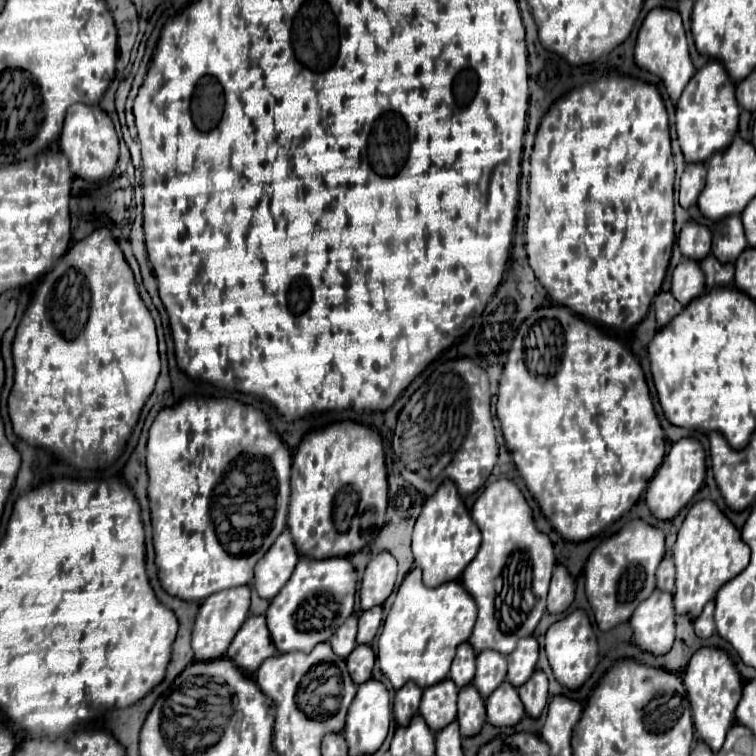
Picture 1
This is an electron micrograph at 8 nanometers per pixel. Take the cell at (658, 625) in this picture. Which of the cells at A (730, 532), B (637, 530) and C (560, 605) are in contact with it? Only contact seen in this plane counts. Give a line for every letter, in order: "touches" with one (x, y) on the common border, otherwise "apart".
A: touches (674, 605)
B: touches (641, 602)
C: apart

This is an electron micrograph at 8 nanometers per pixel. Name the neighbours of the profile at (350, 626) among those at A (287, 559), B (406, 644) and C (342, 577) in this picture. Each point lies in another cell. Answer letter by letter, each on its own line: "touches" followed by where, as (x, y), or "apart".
A: apart
B: apart
C: touches (339, 626)

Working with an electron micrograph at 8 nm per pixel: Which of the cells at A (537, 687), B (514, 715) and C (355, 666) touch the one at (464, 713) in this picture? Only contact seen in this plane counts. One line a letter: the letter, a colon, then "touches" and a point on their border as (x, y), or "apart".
A: apart
B: touches (485, 709)
C: apart

